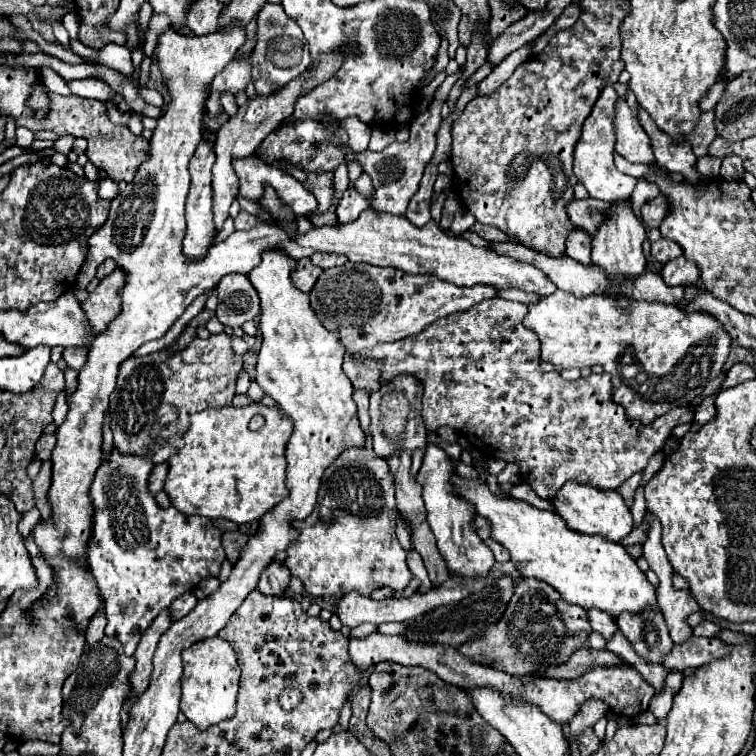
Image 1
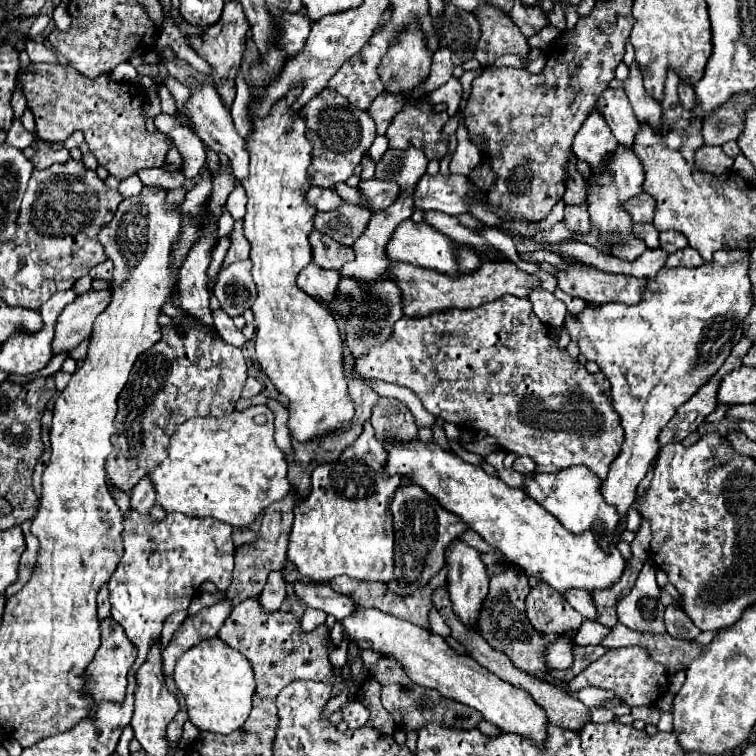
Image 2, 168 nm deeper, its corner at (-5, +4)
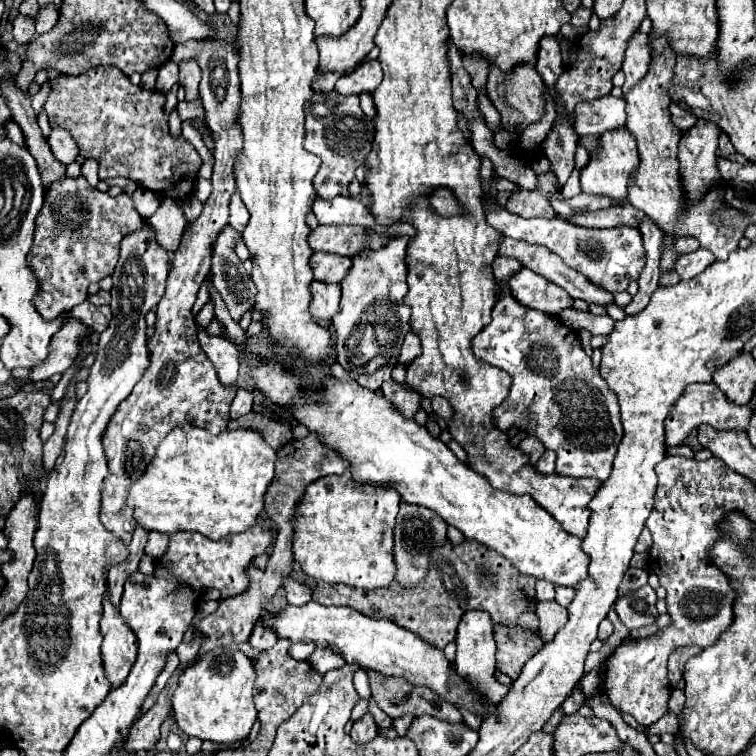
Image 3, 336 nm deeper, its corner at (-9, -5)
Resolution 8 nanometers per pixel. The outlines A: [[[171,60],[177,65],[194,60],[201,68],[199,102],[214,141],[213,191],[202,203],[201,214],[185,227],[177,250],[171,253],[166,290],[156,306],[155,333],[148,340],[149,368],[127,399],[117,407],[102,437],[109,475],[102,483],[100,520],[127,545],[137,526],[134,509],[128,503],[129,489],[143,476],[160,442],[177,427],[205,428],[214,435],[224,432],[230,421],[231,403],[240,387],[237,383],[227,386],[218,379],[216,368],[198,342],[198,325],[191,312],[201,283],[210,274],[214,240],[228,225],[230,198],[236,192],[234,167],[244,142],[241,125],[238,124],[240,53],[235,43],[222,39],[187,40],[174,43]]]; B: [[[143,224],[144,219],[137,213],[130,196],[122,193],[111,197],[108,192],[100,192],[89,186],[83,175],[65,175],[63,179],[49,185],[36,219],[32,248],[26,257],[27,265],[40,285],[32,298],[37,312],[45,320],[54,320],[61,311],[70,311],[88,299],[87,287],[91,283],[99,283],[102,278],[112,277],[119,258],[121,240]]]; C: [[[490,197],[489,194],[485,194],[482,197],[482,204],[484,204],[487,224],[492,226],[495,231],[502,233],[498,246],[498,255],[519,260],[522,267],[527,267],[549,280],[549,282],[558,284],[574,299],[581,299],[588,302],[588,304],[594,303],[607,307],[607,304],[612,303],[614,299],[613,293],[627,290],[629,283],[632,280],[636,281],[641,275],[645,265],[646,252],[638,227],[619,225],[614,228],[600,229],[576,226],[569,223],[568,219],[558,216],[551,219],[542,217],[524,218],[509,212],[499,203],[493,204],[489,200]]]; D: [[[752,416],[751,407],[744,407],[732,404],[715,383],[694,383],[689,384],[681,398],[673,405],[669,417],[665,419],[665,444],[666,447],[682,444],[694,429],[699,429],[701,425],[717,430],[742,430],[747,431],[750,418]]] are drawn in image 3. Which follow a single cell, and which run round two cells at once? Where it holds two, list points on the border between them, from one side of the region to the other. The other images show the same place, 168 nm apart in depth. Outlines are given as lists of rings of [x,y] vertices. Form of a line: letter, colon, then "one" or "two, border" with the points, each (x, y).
A: one
B: one
C: two, border (502, 237), (508, 236), (546, 247), (564, 263), (579, 271), (590, 282), (612, 293)
D: one

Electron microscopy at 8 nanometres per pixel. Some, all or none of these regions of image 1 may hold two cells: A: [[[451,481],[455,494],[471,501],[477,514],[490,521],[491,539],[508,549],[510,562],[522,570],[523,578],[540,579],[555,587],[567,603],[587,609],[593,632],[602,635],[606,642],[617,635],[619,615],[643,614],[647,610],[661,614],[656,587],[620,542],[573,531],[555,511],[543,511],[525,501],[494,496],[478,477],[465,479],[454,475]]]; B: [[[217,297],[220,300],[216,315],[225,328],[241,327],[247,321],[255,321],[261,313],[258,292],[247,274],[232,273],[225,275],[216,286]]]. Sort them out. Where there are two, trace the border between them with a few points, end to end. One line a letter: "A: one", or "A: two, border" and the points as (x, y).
A: two, border (587, 610), (589, 608), (596, 608), (615, 618)
B: one

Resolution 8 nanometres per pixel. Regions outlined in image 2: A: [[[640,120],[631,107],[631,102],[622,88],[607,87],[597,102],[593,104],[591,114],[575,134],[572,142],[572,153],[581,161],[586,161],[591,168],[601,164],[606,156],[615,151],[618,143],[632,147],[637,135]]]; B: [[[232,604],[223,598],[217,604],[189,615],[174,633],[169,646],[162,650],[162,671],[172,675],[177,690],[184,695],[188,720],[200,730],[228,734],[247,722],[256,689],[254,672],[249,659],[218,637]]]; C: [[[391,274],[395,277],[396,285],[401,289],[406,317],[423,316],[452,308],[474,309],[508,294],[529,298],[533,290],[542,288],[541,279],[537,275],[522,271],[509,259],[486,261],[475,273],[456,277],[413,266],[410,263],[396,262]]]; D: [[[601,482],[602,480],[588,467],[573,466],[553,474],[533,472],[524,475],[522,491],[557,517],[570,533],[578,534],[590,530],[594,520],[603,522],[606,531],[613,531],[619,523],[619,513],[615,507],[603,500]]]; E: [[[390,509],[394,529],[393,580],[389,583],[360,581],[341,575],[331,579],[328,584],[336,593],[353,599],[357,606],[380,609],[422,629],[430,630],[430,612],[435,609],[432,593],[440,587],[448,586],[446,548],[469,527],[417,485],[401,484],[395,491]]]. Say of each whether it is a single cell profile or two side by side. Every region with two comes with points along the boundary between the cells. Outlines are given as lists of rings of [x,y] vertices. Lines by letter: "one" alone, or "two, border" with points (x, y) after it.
A: two, border (592, 112), (595, 111), (604, 120), (609, 131), (618, 142)
B: two, border (217, 636), (204, 638), (187, 649), (175, 661), (172, 674)
C: one
D: one
E: two, border (445, 561), (441, 568), (423, 586), (409, 594), (398, 594), (385, 584)

